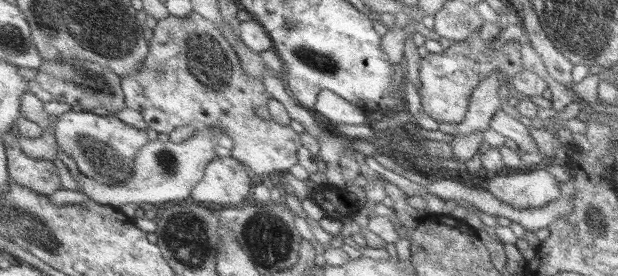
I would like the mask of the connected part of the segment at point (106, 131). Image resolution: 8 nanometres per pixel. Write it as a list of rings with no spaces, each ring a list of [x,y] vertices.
[[[74,110],[60,116],[56,123],[56,135],[62,151],[78,162],[82,174],[98,180],[102,184],[120,184],[134,176],[138,152],[150,143],[148,131],[137,129],[124,123],[115,114],[76,112]]]

